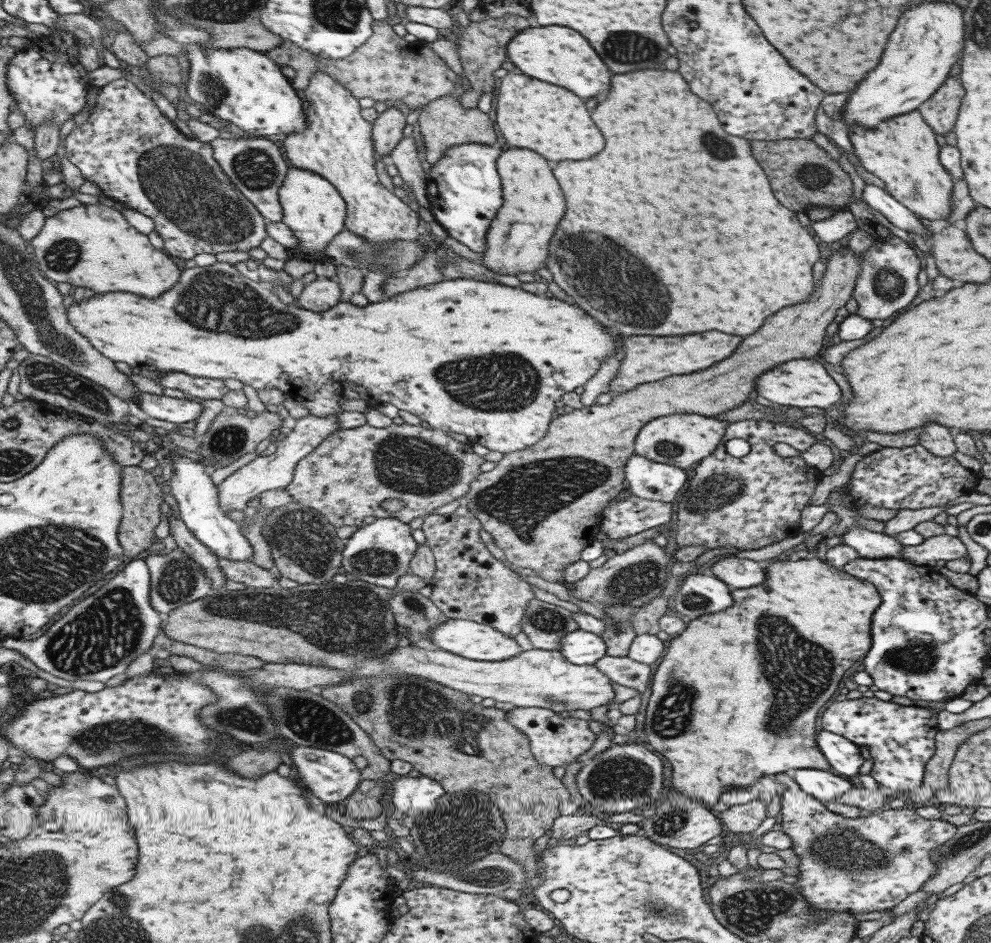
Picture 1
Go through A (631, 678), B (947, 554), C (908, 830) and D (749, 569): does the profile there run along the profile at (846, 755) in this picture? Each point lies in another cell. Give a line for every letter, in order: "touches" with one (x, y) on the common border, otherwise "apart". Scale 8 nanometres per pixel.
A: apart
B: apart
C: apart
D: apart

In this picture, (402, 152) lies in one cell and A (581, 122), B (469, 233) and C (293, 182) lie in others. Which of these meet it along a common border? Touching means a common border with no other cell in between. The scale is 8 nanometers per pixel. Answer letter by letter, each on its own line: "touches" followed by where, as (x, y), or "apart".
A: apart
B: touches (426, 193)
C: apart

